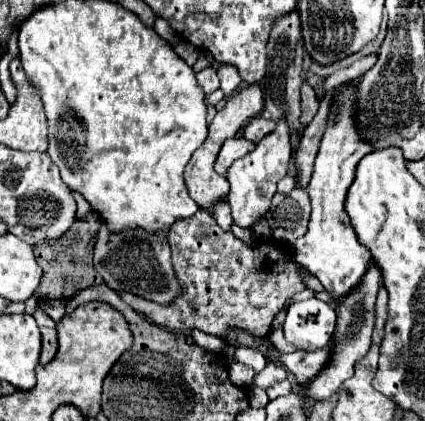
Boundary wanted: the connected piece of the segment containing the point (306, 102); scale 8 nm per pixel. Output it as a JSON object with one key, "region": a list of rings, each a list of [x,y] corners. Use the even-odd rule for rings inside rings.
{"region":[[[305,83],[303,87],[301,87],[301,123],[307,127],[309,123],[311,123],[311,119],[315,117],[315,113],[317,113],[317,109],[319,109],[319,99],[317,99],[317,95],[315,95],[315,91],[313,91],[313,87],[309,85],[309,83]]]}

